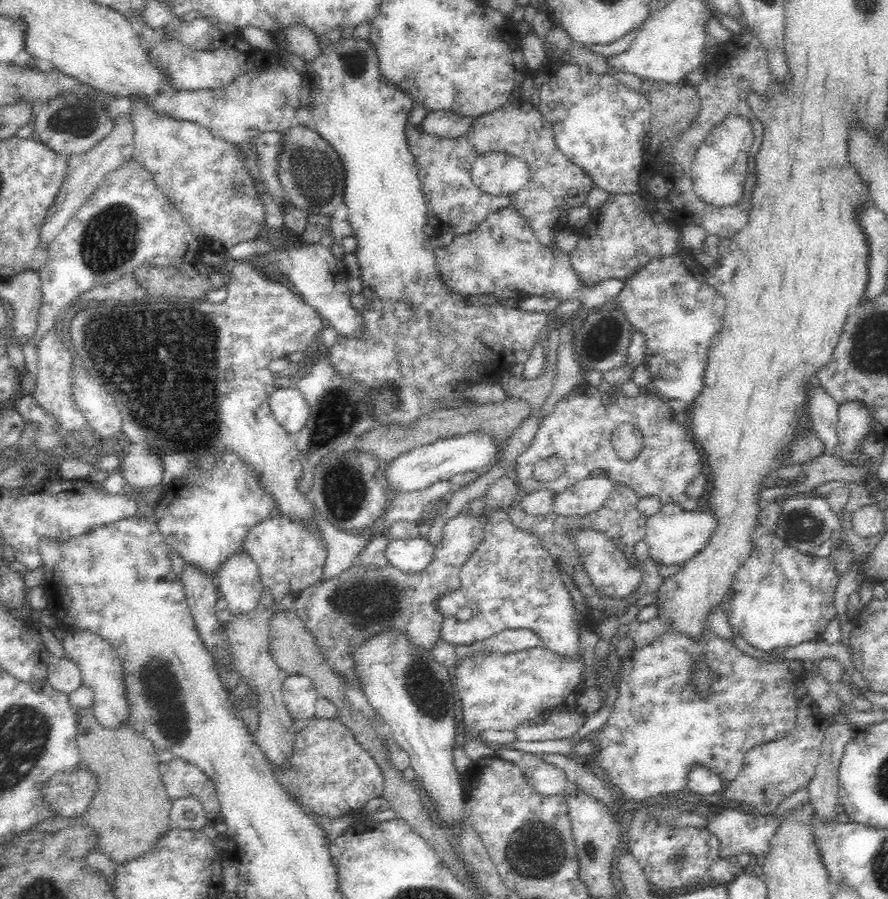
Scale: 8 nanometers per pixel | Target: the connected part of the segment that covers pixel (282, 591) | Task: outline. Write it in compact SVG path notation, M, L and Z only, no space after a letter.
M276 511L268 518L250 527L242 549L249 550L256 561L263 584L272 593L274 600L280 601L286 594L294 596L303 588L324 578L328 561L328 543L318 523L310 517L290 517Z

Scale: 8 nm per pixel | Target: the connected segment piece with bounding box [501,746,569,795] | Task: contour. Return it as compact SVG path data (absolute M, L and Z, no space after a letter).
M509 746L501 752L507 760L513 760L521 767L525 780L536 791L545 795L563 794L569 781L567 773L560 766L545 760L543 754L532 754Z

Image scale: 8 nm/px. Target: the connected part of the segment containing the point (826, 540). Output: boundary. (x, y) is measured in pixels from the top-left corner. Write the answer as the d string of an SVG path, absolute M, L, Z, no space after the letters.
M796 492L775 498L775 504L779 508L779 519L775 524L774 532L788 545L794 546L803 554L814 556L833 556L836 553L844 529L827 500L812 496L808 492Z

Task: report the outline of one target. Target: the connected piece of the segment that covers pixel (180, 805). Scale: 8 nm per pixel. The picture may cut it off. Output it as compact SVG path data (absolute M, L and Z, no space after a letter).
M194 795L171 799L170 819L180 829L201 829L209 823L202 801Z

